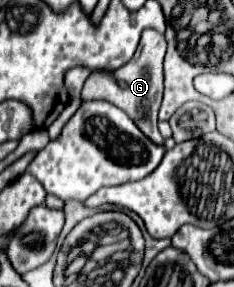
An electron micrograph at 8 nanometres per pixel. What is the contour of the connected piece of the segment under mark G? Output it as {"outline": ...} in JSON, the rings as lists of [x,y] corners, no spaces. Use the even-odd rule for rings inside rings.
{"outline":[[[151,28],[144,29],[135,56],[125,66],[113,70],[111,74],[93,72],[83,86],[81,98],[83,100],[97,98],[97,100],[107,100],[107,102],[115,104],[117,108],[121,108],[123,112],[127,112],[133,118],[133,122],[141,128],[141,132],[145,132],[147,138],[151,138],[155,144],[163,144],[161,134],[157,130],[157,110],[159,110],[161,96],[163,96],[163,58],[165,58],[165,50],[167,50],[165,38]]]}

